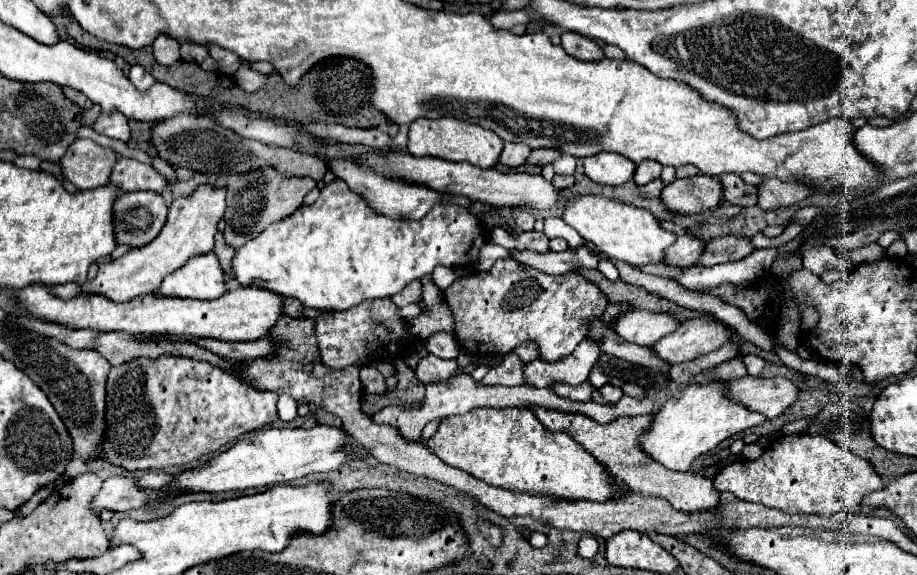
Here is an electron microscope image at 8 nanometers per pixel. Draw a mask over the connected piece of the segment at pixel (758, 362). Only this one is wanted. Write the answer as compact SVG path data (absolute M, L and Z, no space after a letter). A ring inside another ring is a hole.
M744 356L742 358L744 360L744 364L746 364L746 368L748 368L748 374L752 374L752 376L760 376L762 374L762 370L764 370L764 360L760 358L760 356Z

